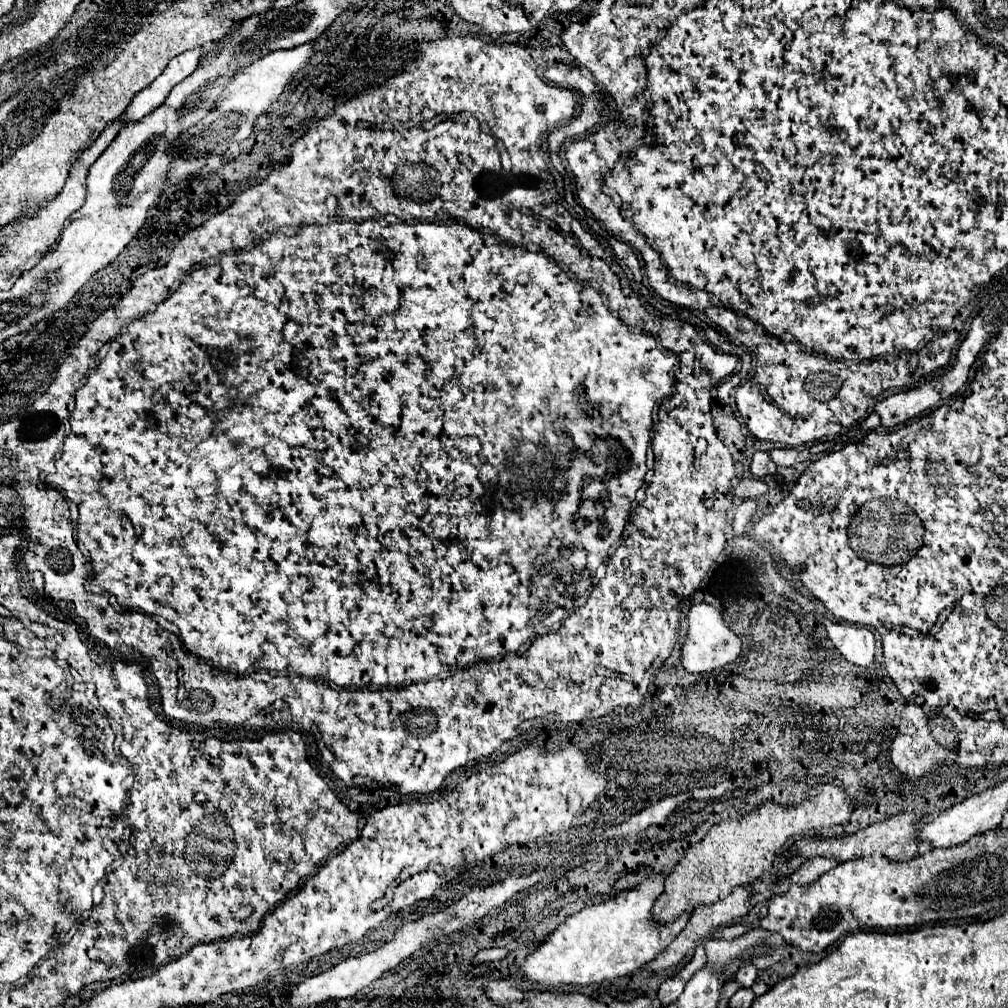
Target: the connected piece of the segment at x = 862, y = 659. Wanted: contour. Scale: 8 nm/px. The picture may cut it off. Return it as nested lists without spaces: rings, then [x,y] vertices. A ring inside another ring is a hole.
[[[823,622],[829,640],[835,644],[835,648],[843,654],[843,658],[857,666],[869,666],[873,664],[875,654],[875,638],[873,632],[865,626],[851,626],[841,622]]]

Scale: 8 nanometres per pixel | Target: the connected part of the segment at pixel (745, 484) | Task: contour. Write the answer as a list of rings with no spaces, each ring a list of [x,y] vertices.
[[[741,480],[739,486],[733,490],[737,498],[753,498],[753,496],[759,496],[763,492],[767,492],[767,484],[761,482],[761,480]]]

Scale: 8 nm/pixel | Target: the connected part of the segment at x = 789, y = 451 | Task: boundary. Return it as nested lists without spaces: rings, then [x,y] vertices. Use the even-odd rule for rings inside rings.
[[[779,448],[779,450],[771,450],[769,458],[777,464],[777,466],[793,466],[795,462],[801,460],[801,452],[793,450],[793,448]]]

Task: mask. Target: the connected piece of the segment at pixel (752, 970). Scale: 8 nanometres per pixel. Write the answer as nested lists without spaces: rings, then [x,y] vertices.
[[[741,966],[741,970],[735,974],[735,978],[743,988],[751,988],[757,978],[757,968],[755,966]]]

